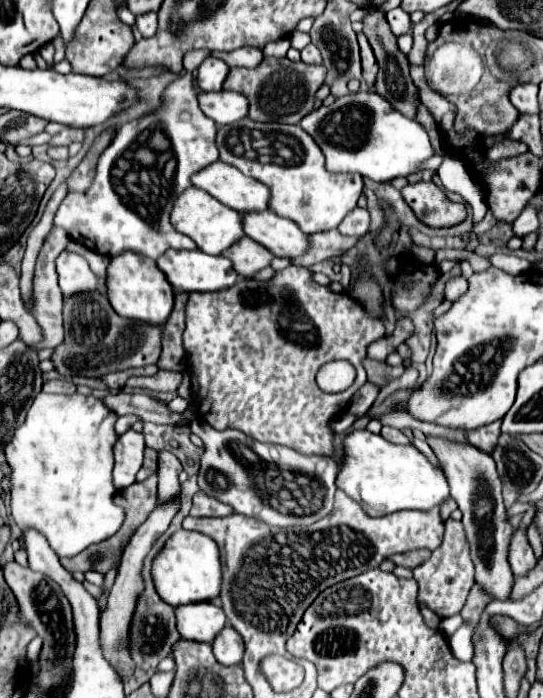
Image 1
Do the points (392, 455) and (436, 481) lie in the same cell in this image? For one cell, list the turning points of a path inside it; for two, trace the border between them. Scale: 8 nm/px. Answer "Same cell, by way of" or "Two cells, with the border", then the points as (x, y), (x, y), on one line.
Same cell, by way of (414, 473)

